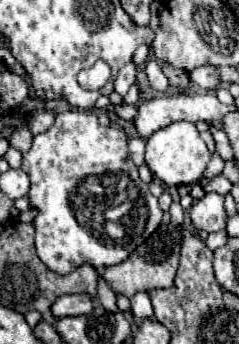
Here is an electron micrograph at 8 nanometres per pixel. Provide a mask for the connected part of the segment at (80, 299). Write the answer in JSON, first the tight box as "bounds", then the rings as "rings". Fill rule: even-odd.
{"bounds":[52,296,94,318],"rings":[[[60,296],[54,304],[52,304],[52,314],[54,318],[64,318],[64,316],[82,316],[88,314],[94,308],[94,302],[90,300],[90,296]]]}

